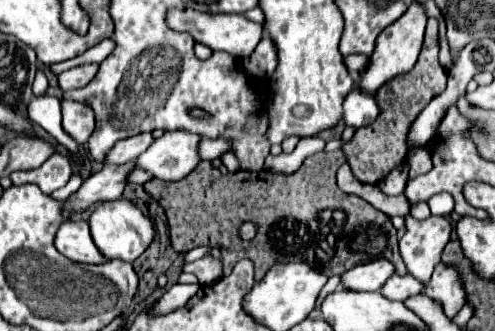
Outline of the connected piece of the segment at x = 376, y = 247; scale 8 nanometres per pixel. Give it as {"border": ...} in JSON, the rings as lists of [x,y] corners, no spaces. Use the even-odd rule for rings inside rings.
{"border":[[[342,150],[338,152],[318,152],[314,156],[308,156],[304,164],[292,172],[292,174],[278,174],[272,170],[260,170],[260,172],[248,172],[238,170],[232,174],[222,176],[218,168],[212,166],[210,160],[202,160],[188,176],[184,176],[178,182],[164,182],[158,178],[148,180],[144,186],[144,192],[152,196],[166,212],[168,226],[170,226],[170,242],[172,248],[182,254],[198,246],[220,246],[222,252],[222,266],[224,276],[232,272],[232,266],[242,258],[252,258],[256,268],[256,282],[262,280],[266,270],[278,262],[306,262],[312,268],[318,268],[326,276],[340,276],[342,272],[356,266],[356,262],[368,262],[376,260],[378,256],[390,260],[394,264],[396,274],[404,276],[406,266],[398,252],[398,240],[396,240],[396,228],[392,226],[388,216],[382,216],[376,208],[370,208],[362,198],[346,194],[336,184],[336,170],[340,164],[346,162],[346,156]],[[244,222],[258,224],[258,234],[252,238],[252,242],[244,242],[238,234],[240,226]]]}

